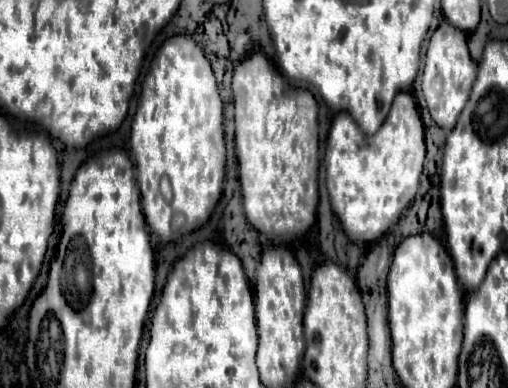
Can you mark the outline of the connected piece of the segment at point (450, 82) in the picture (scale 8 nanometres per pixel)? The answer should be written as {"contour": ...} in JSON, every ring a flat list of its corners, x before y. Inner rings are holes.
{"contour":[[443,20,439,24,437,32,431,36,431,42,427,48,425,72,423,72,423,94,425,94,431,118,445,132,455,128,459,112,463,110,465,102,469,100,475,76,477,76,477,64,469,56,465,32,457,30,447,20]]}

